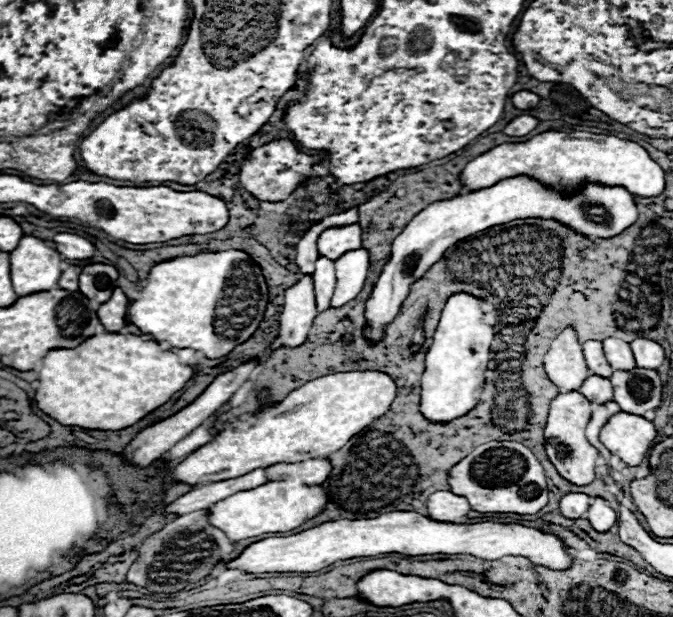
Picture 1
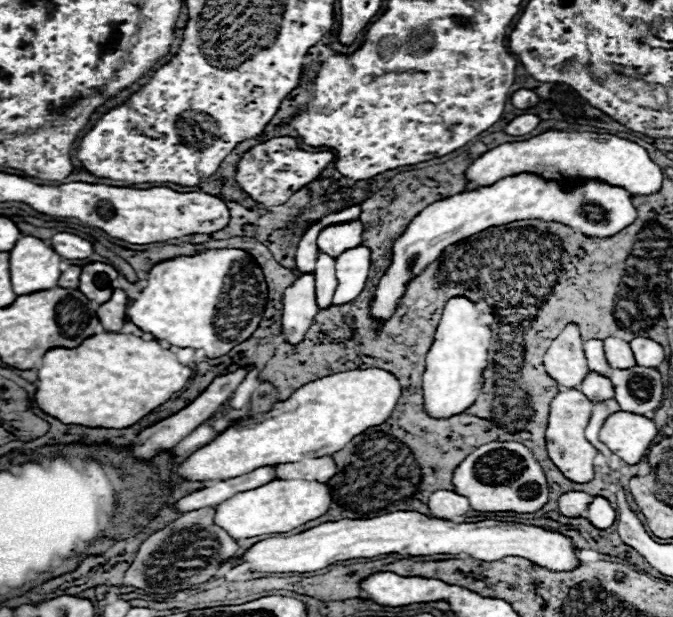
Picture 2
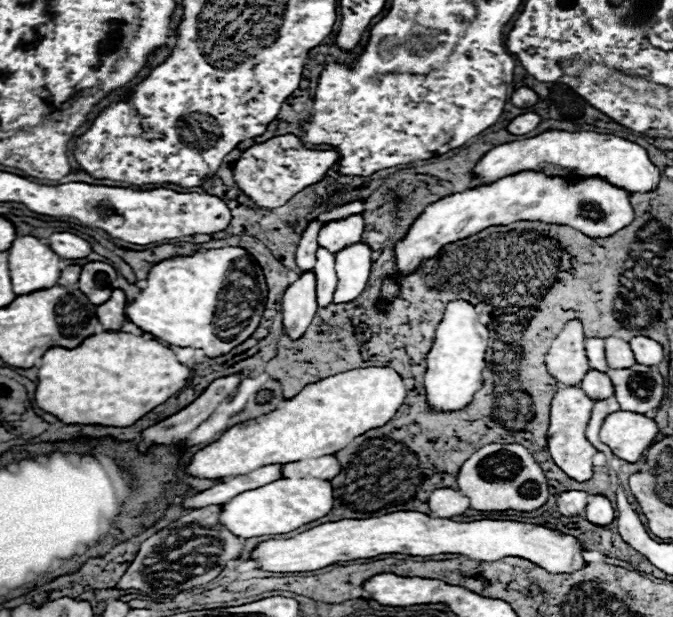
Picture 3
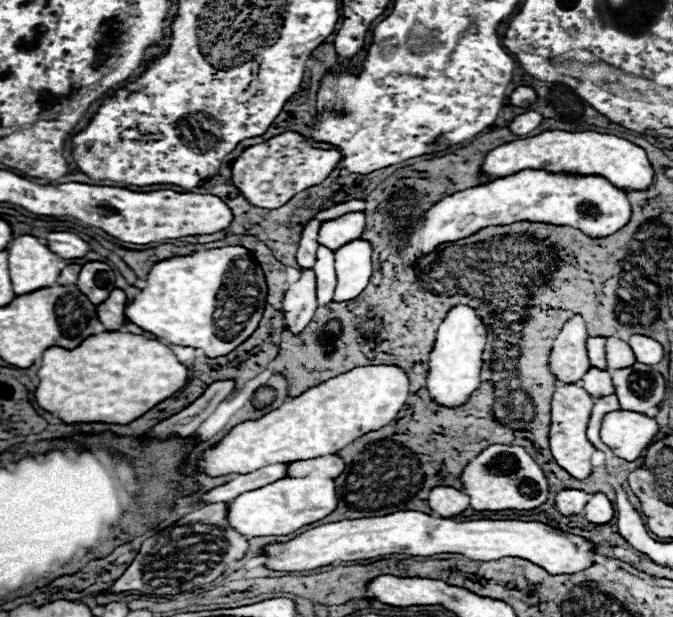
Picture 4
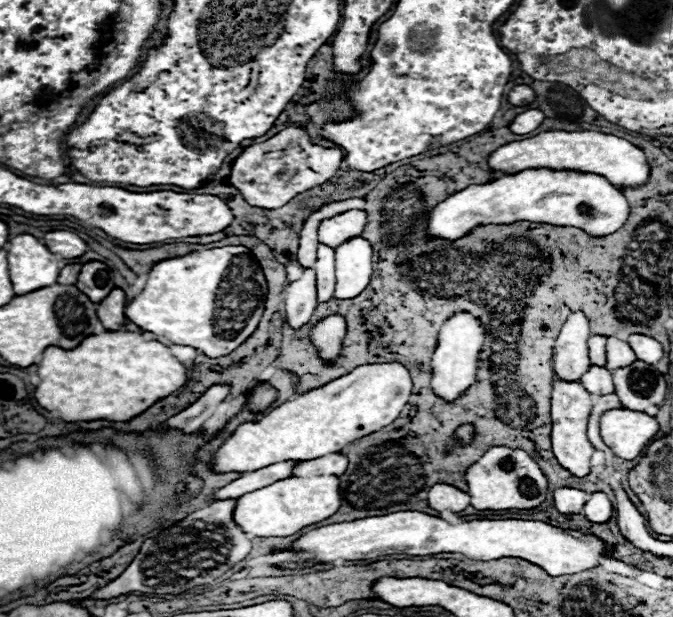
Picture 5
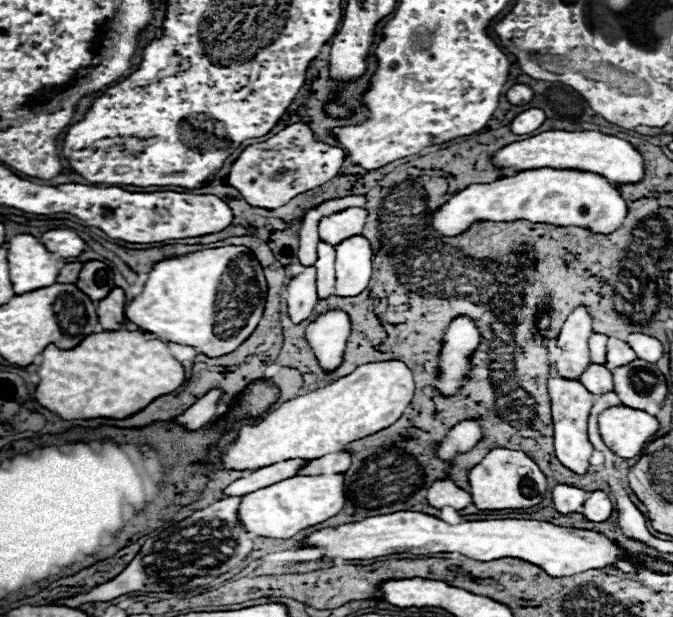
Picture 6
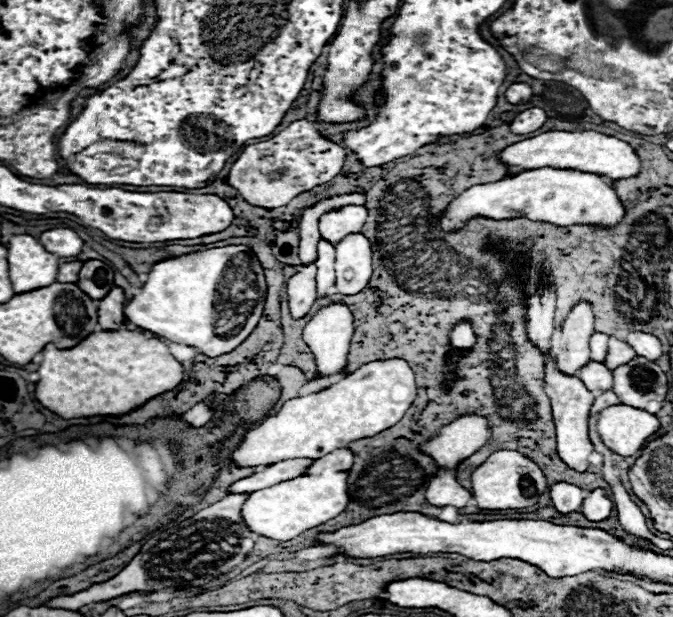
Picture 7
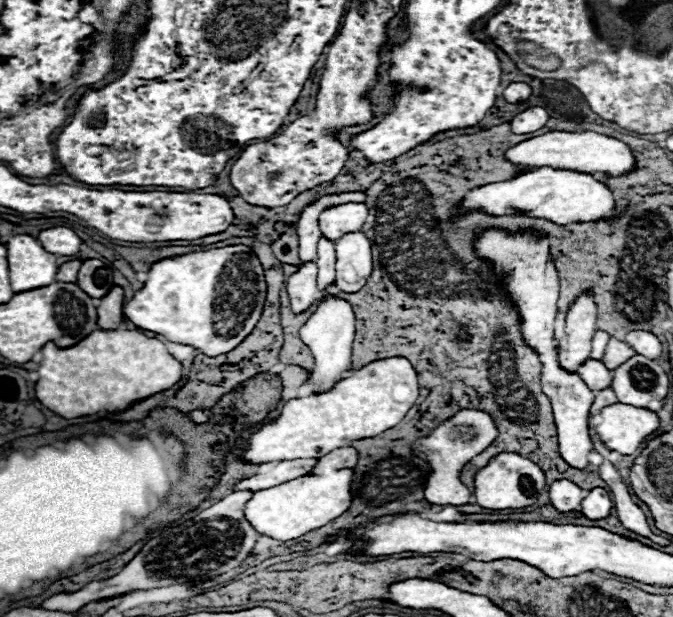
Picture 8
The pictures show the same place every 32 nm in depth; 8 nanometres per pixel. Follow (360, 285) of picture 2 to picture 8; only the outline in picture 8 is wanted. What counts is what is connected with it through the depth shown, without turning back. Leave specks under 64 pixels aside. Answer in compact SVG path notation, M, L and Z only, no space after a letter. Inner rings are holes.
M350 232L340 240L336 240L336 288L346 294L358 292L366 284L370 274L372 274L370 240L362 232Z

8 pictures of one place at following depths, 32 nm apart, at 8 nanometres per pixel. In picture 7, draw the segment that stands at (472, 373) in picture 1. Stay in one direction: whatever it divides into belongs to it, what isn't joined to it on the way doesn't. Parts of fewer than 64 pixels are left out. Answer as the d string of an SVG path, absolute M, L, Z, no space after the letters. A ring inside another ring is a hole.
M466 320L456 322L452 332L450 332L450 344L454 348L454 352L450 356L456 360L458 360L460 352L468 352L476 344L476 334L472 330L472 324L468 324Z

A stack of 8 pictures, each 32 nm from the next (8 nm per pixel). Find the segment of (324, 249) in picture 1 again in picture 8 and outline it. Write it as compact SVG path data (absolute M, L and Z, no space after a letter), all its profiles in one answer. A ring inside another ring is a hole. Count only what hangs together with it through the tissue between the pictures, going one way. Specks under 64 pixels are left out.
M342 204L320 214L320 232L324 238L336 242L348 232L360 232L368 216L366 204Z

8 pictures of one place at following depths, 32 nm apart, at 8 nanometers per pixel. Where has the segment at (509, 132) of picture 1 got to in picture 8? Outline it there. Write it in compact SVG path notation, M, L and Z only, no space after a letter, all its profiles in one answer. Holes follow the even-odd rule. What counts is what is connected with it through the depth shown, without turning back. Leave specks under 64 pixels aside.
M534 106L534 108L528 108L528 110L520 112L520 114L516 114L514 120L510 122L510 128L516 134L530 134L530 132L540 130L548 122L548 118L550 116L546 114L544 108Z

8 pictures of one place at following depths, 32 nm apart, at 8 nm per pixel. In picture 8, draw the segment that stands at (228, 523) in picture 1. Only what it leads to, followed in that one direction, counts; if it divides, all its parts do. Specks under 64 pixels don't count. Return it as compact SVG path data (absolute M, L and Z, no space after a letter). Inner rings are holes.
M336 470L326 476L300 476L294 480L288 480L284 484L258 490L254 496L248 500L244 506L244 518L256 528L256 532L276 538L276 540L294 540L314 528L320 528L328 524L330 520L338 518L342 512L346 512L352 504L352 494L350 494L350 478L352 470Z

